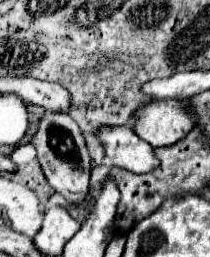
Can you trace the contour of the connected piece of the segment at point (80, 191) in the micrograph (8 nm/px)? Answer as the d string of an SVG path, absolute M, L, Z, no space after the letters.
M44 112L38 124L38 132L32 136L30 144L38 152L38 160L46 180L58 194L64 196L66 202L78 204L88 198L88 180L92 170L90 156L88 156L84 138L80 134L80 128L68 116L68 112Z

